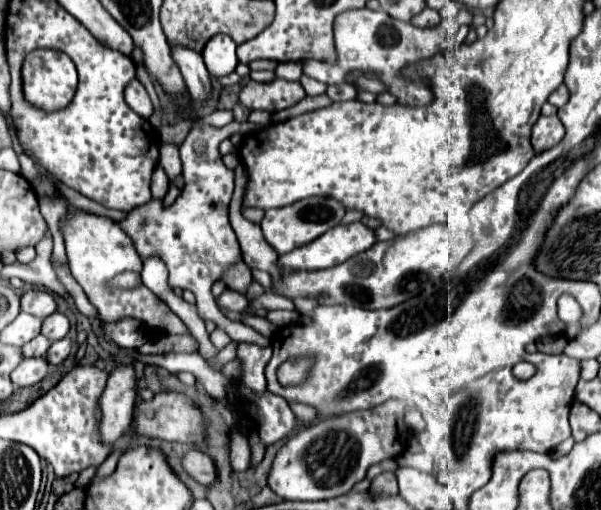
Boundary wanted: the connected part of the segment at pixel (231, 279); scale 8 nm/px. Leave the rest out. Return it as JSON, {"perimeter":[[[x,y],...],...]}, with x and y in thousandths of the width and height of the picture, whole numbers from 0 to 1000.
{"perimeter":[[[406,512],[383,524],[383,531],[376,535],[376,559],[396,567],[399,575],[413,571],[413,563],[419,559],[419,535],[416,535],[416,527],[413,527],[413,520]]]}

